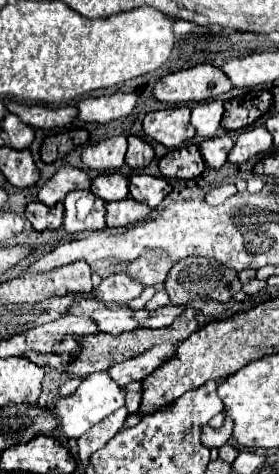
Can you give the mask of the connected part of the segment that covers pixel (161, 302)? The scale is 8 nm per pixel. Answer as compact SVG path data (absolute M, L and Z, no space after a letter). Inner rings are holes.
M159 290L147 304L145 304L145 310L155 310L155 308L163 308L169 304L169 298L167 298L167 292L165 290Z

